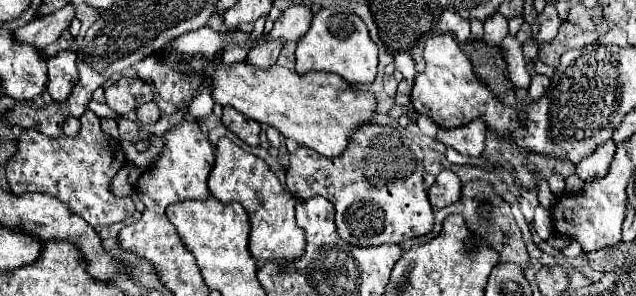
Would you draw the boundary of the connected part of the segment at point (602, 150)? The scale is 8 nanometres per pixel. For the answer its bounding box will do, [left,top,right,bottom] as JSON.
[575,140,615,182]

